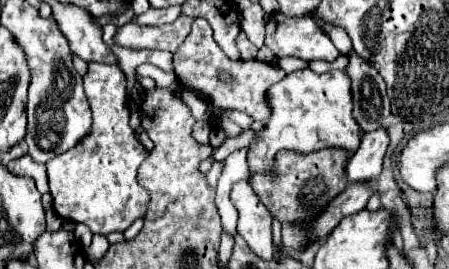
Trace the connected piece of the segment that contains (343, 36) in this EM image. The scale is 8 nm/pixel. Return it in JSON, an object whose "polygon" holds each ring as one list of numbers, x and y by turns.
{"polygon":[[320,23,320,25,330,33,332,43,336,45,336,49,338,49,342,55,348,55,348,53,352,51,352,41,350,41,350,37,348,37,348,33,346,33,344,29,332,27,332,25,328,25,328,23]]}

